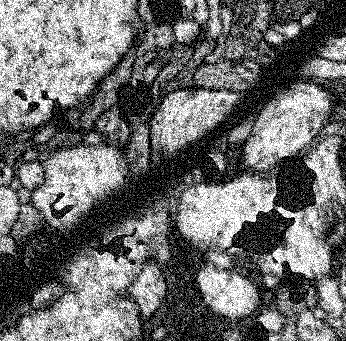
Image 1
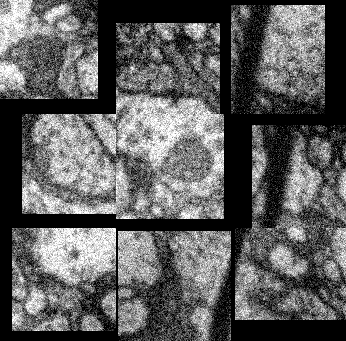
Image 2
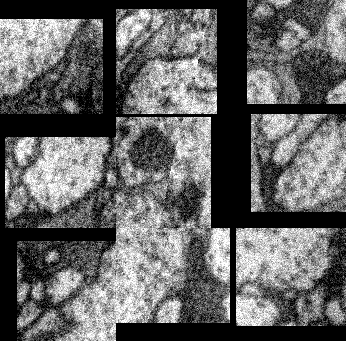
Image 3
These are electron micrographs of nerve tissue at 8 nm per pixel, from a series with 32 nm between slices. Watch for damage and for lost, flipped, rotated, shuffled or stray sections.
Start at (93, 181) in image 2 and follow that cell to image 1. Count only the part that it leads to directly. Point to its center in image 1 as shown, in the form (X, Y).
(295, 111)

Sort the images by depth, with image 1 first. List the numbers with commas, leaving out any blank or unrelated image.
1, 2, 3

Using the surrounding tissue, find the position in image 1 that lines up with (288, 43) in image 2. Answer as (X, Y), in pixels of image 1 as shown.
(24, 67)

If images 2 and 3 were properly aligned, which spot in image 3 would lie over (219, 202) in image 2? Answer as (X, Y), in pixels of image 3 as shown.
(117, 192)

